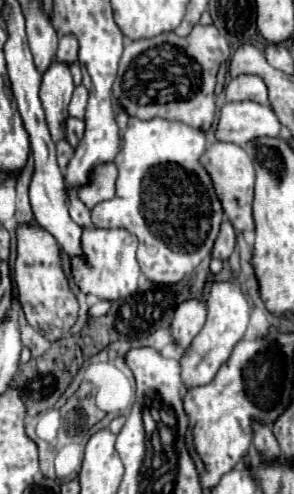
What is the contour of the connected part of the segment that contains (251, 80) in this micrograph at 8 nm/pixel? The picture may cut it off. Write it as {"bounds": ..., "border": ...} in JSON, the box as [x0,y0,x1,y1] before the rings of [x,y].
{"bounds":[226,75,268,103],"border":[[[238,75],[234,77],[226,89],[226,99],[236,101],[254,101],[254,103],[268,103],[268,89],[258,75]]]}

